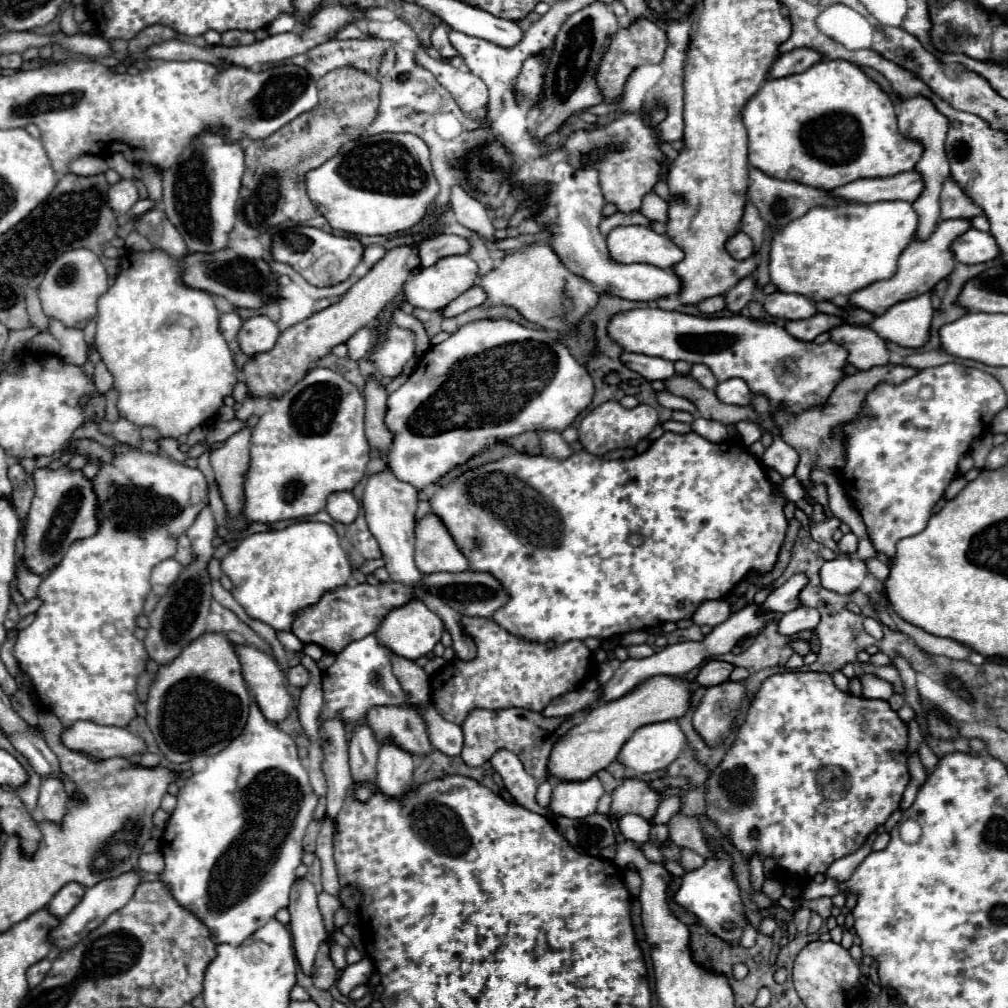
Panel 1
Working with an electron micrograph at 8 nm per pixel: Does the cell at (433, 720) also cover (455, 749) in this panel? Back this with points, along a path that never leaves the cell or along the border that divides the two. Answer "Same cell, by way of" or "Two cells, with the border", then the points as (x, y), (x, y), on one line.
Same cell, by way of (447, 749)

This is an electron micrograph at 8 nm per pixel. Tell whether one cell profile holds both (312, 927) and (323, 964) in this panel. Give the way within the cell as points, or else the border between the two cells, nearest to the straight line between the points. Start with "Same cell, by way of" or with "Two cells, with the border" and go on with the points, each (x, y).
Two cells, with the border (310, 975), (310, 972), (312, 972), (318, 948), (324, 942), (328, 942)

